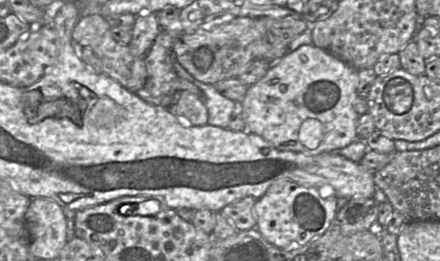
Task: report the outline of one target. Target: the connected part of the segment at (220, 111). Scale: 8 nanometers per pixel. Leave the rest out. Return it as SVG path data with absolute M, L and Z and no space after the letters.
M173 60L173 66L180 78L188 80L201 90L203 102L208 110L207 124L228 128L231 115L235 110L239 109L240 104L223 96L213 85L196 80L177 60Z

